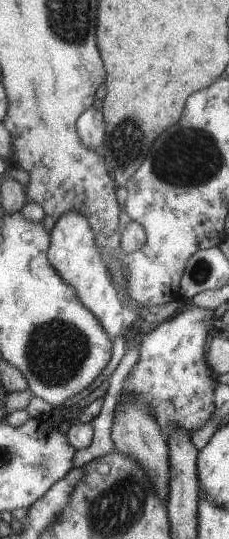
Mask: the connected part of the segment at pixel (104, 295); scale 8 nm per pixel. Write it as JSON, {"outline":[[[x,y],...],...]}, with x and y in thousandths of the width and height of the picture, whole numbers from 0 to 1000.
{"outline":[[[297,390],[271,397],[231,416],[218,429],[218,453],[201,464],[205,482],[262,510],[262,516],[323,534],[341,560],[402,579],[402,586],[428,594],[445,612],[463,616],[472,631],[493,633],[533,618],[533,564],[507,549],[502,531],[485,512],[437,475],[437,464],[410,453],[410,434],[384,416],[384,408],[341,397],[332,390]]]}

